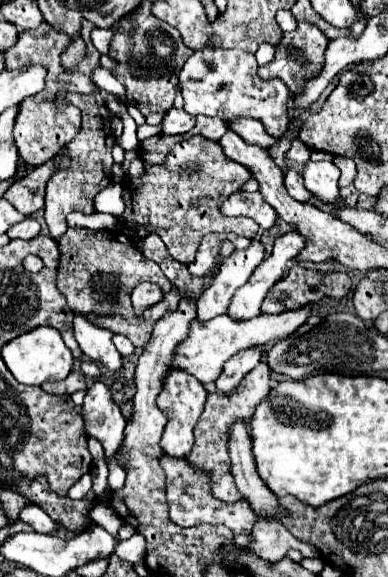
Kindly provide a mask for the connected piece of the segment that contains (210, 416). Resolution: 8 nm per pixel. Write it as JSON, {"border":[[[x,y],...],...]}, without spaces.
{"border":[[[260,361],[254,371],[250,371],[246,375],[246,379],[242,381],[242,387],[238,387],[238,391],[234,395],[230,395],[228,399],[224,395],[212,393],[208,395],[204,413],[200,415],[196,427],[194,427],[194,449],[190,451],[190,457],[186,457],[192,465],[204,467],[210,475],[212,475],[212,495],[216,495],[222,501],[238,501],[242,495],[238,495],[238,489],[234,487],[234,479],[230,475],[230,457],[228,457],[228,447],[226,447],[226,439],[228,439],[228,427],[230,423],[234,423],[234,419],[244,419],[246,423],[250,421],[250,415],[254,413],[256,405],[268,395],[270,391],[270,373],[272,369],[268,367],[266,361]]]}

